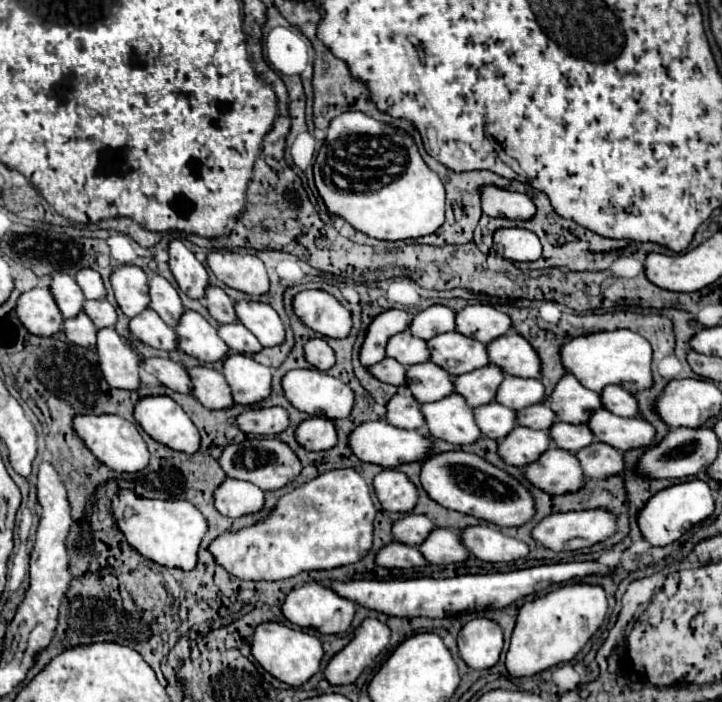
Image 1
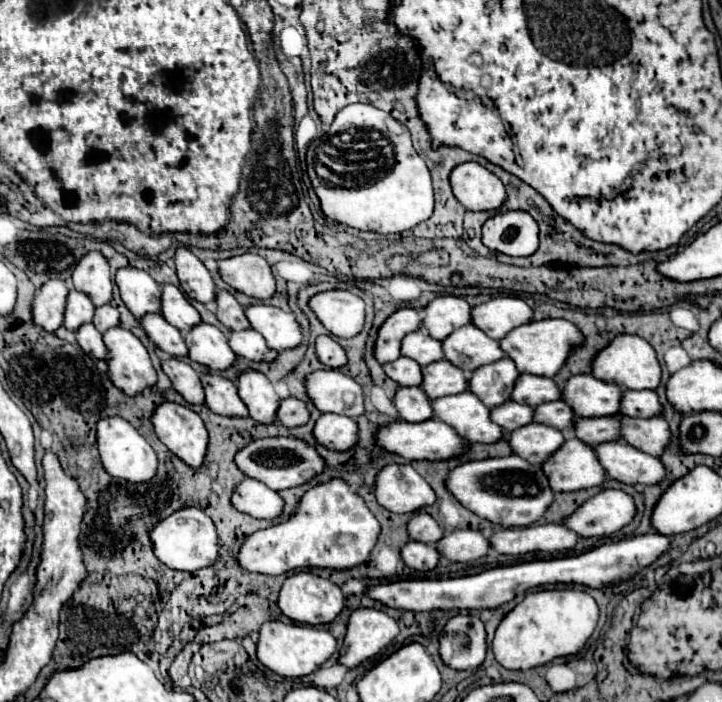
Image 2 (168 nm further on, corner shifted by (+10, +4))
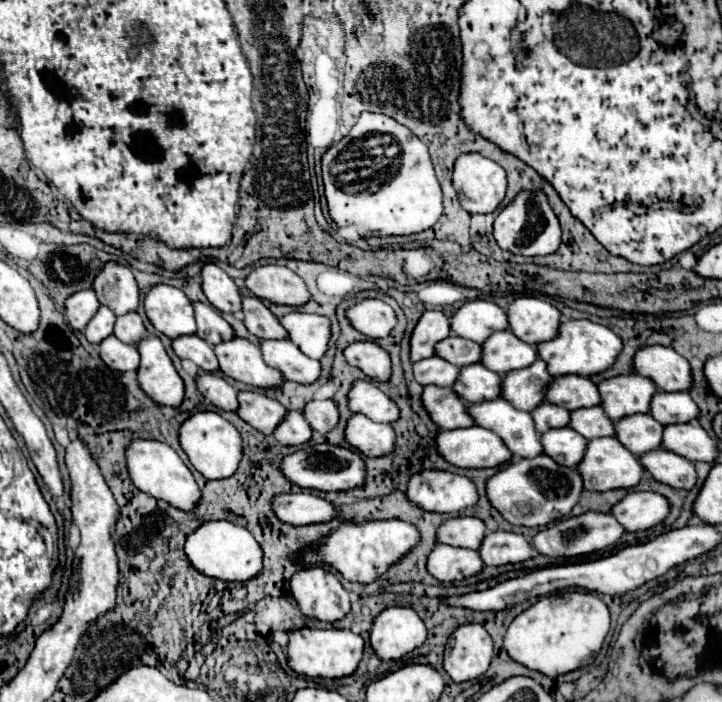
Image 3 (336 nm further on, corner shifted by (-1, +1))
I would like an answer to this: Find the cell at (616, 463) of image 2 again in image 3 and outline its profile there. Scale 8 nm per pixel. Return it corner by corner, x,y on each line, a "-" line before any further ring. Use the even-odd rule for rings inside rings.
666,448
652,450
644,456
640,456
640,462
644,464
646,472
658,480
664,482
676,490
692,490
696,486
696,468
694,462
686,460
680,454
674,454

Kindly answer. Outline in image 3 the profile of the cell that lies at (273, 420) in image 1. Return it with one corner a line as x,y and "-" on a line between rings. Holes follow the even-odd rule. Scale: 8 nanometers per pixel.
312,400
304,408
304,418
318,434
328,434
332,428
336,428
340,420
340,412
334,400

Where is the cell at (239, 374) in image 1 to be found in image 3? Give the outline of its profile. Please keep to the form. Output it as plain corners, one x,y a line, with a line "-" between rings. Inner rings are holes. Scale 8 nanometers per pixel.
288,412
284,422
276,428
274,438
286,446
300,446
312,438
312,428
302,412

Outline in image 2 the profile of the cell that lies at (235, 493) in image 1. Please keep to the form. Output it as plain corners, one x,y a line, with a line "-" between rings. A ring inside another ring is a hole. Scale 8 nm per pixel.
249,477
233,489
231,505
237,511
257,519
275,519
283,511
283,499
279,497
279,493

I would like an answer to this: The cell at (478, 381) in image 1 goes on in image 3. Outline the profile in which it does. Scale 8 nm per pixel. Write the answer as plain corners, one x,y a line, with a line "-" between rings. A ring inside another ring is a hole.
536,360
532,366
512,370
504,376
502,398
506,398
514,408
530,412
544,402
552,380
554,378
548,374
544,360

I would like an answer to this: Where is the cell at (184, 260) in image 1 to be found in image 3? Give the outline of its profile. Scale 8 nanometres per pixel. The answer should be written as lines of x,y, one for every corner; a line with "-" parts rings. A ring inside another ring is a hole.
206,264
202,268
202,290
208,302
220,312
240,312
242,310
242,296
234,280
216,264

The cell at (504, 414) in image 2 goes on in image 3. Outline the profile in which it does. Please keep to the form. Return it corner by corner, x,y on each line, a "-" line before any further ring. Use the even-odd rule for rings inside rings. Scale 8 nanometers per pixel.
544,402
540,404
538,408
532,410
532,418
536,422
536,428
540,434
552,430
552,428
564,428
570,424
570,410
566,408
560,408
556,404
550,404
550,402

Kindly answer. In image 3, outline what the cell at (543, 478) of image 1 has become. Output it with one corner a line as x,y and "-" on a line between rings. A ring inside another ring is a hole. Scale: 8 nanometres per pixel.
596,438
588,442
588,450
584,454
584,460
578,464
578,472
584,478
586,490
612,490
612,488
632,488
636,486
644,474
646,468
640,464
638,456
632,454
620,440
616,438

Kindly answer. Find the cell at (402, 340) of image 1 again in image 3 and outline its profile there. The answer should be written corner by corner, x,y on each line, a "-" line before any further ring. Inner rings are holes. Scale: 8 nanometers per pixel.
450,336
436,344
436,352
440,358
456,364
456,366
468,366
482,360
482,344
476,344
472,340
464,340
460,336

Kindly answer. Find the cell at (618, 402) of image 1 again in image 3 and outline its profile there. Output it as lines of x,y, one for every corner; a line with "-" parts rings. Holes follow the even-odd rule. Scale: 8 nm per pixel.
658,392
652,398
650,414
664,426
686,424
700,416
700,408
688,392

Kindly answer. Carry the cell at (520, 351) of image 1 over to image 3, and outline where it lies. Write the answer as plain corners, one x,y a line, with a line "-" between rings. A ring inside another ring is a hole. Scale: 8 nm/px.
568,320
560,326
560,336
556,340
538,344
538,356
548,364
548,372
552,376
592,376
612,368
618,354
622,352
622,346
622,338
604,324
596,324
590,320

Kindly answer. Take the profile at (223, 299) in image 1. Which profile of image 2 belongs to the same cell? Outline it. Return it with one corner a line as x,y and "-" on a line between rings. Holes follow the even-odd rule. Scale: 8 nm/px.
219,291
217,293
217,319
225,325
225,327
229,327
229,329
233,329
233,331
241,331
241,329
249,329
249,321
247,321
247,317
245,317
245,313
243,313
243,307
237,303
237,299
231,295
231,293
227,293
227,291

